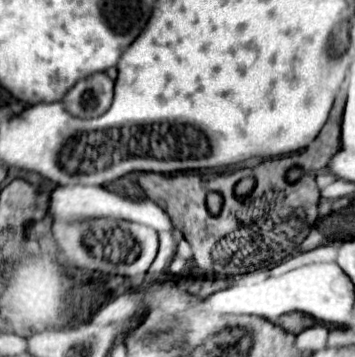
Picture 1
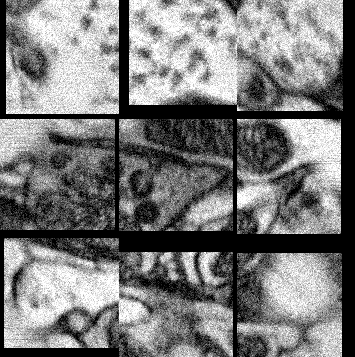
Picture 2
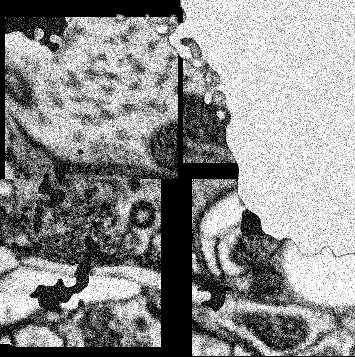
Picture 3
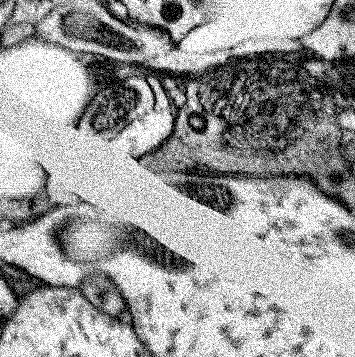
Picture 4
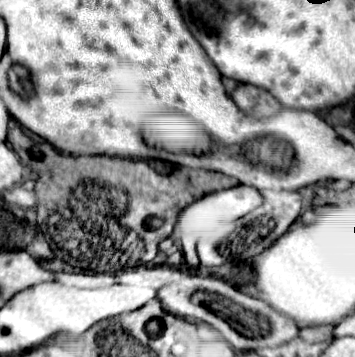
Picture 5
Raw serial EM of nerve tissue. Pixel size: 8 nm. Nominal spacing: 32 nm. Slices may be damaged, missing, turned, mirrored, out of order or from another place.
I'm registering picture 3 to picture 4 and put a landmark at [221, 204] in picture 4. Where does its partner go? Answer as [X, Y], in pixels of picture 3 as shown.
[163, 140]

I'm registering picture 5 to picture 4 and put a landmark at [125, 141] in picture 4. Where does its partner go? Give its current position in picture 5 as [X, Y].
[247, 203]

